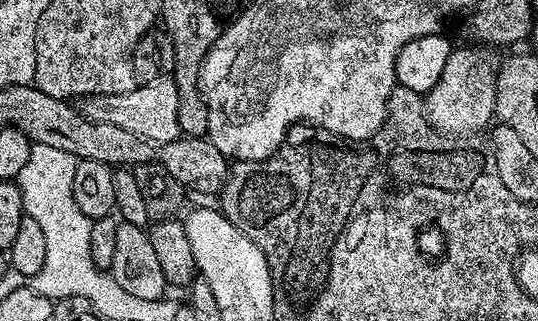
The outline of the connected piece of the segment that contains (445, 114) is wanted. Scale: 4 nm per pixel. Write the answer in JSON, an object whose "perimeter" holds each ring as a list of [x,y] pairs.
{"perimeter":[[[485,44],[469,45],[462,46],[459,50],[458,47],[451,49],[448,65],[440,80],[436,80],[436,88],[432,88],[424,96],[426,119],[434,129],[441,130],[443,134],[474,136],[482,132],[486,125],[489,127],[495,117],[496,80],[500,58]]]}

